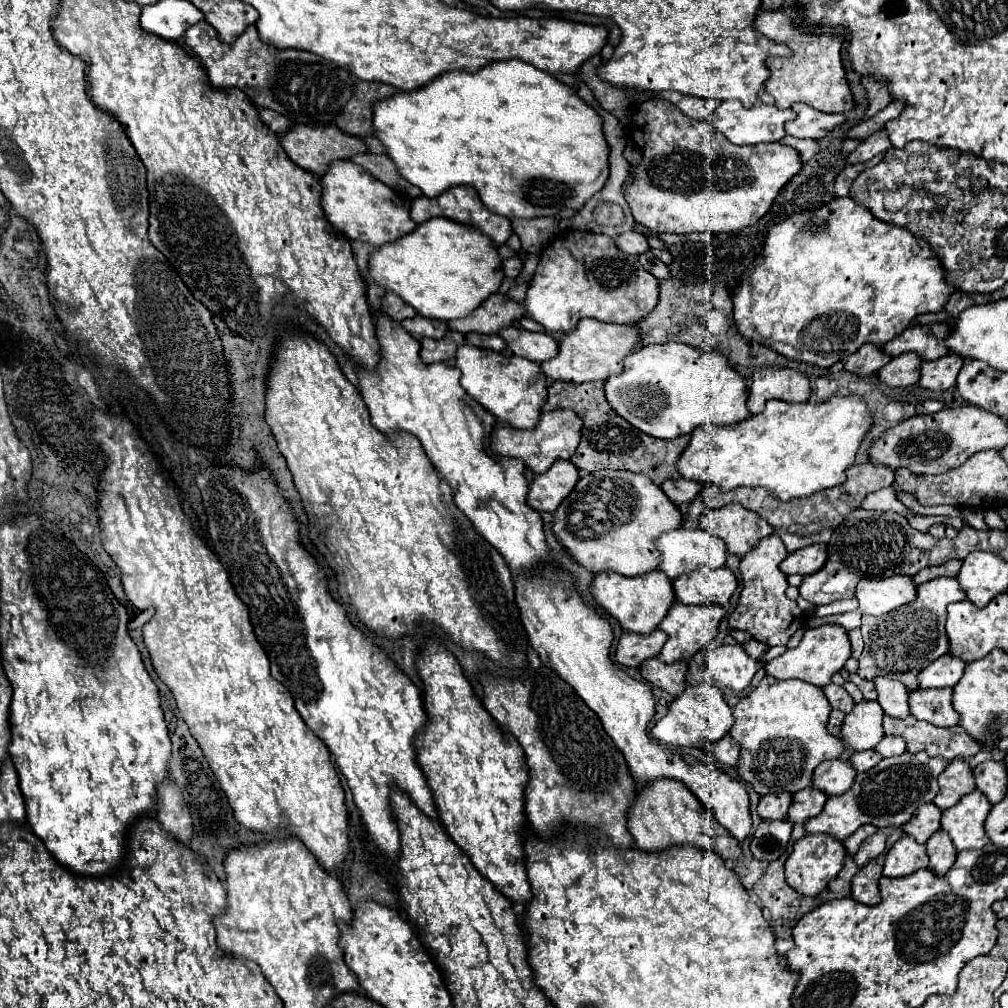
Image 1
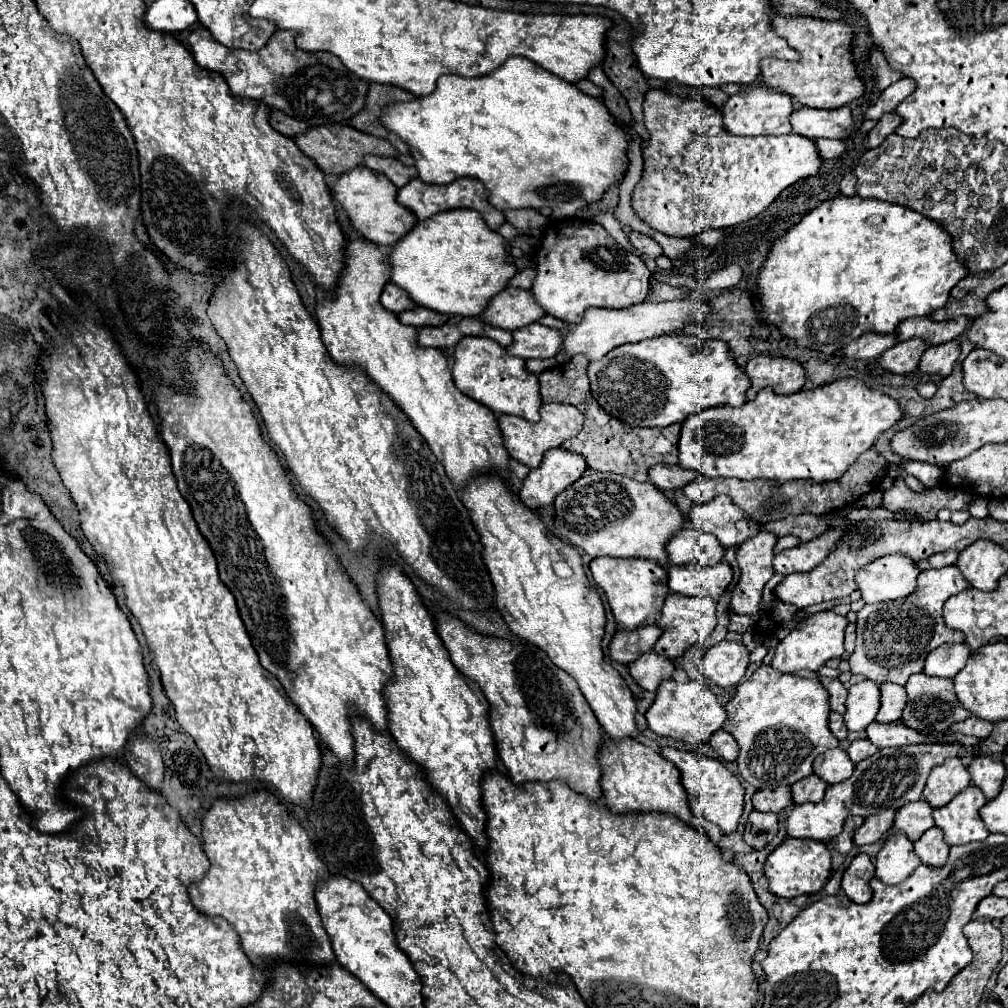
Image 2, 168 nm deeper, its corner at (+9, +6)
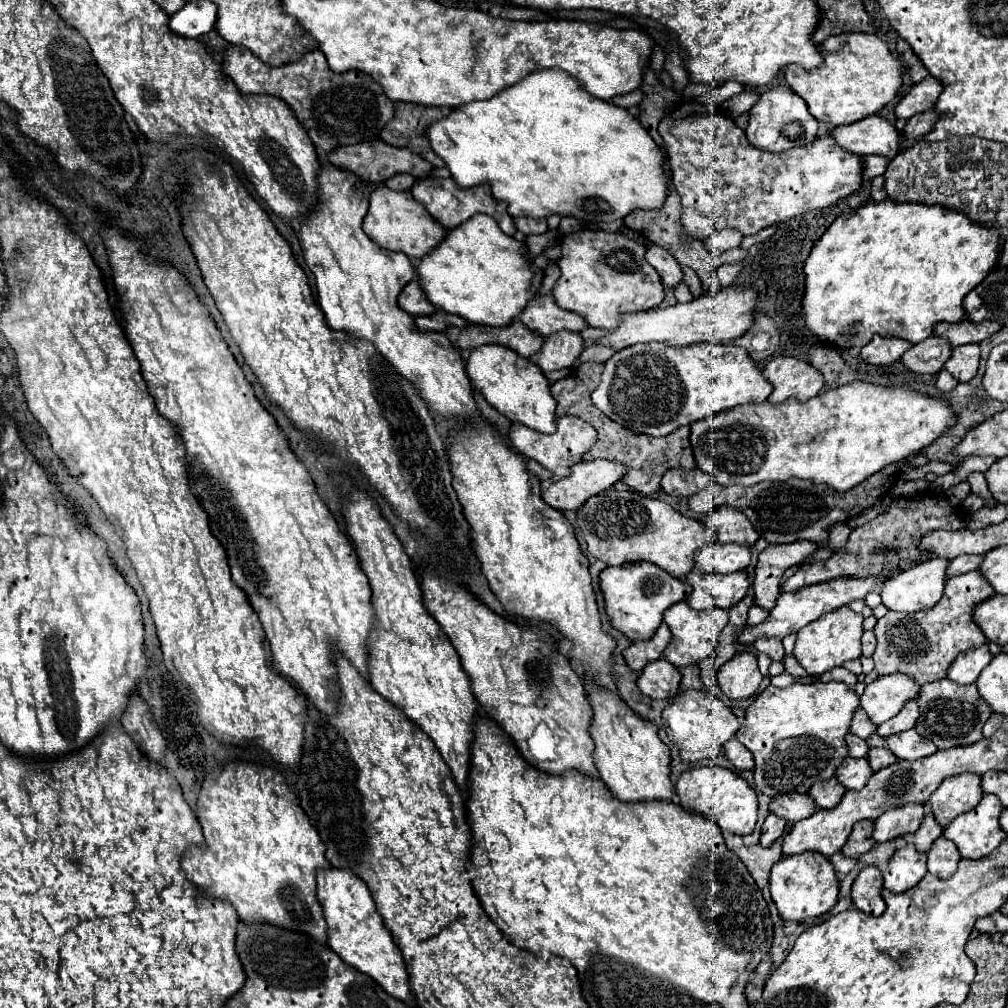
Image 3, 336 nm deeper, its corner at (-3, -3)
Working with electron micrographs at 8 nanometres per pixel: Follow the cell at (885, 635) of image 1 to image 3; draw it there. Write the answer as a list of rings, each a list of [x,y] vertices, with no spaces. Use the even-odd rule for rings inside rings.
[[[969,571],[965,575],[947,579],[943,599],[927,613],[921,611],[915,615],[905,615],[899,611],[887,611],[887,615],[883,615],[875,625],[877,635],[877,649],[873,653],[875,669],[879,671],[879,675],[907,673],[919,685],[943,679],[947,675],[949,665],[955,661],[959,653],[987,643],[987,637],[973,621],[973,611],[979,603],[993,595],[995,591],[985,581],[985,577],[981,577],[979,571]]]

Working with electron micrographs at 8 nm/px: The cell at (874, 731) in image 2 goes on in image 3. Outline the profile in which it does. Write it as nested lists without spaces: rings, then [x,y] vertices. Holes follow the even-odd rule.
[[[909,729],[909,731],[903,731],[903,733],[895,733],[895,735],[887,737],[887,747],[899,759],[907,759],[907,761],[921,759],[921,757],[927,757],[927,755],[937,751],[937,747],[929,739],[921,737],[915,729]]]

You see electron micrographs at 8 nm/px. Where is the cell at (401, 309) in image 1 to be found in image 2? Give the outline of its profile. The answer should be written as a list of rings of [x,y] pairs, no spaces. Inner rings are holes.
[[[389,282],[389,284],[385,286],[385,290],[383,290],[383,294],[381,294],[381,304],[383,304],[385,310],[395,312],[395,314],[405,312],[405,310],[409,310],[409,308],[415,308],[415,302],[405,294],[405,290],[397,288],[393,282]]]

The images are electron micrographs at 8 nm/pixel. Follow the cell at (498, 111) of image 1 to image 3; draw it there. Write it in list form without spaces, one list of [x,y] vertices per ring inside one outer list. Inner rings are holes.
[[[537,69],[535,73],[527,75],[523,81],[519,81],[513,87],[503,89],[501,93],[497,93],[495,97],[487,99],[487,101],[473,101],[467,103],[459,109],[455,109],[449,117],[433,123],[427,131],[429,141],[433,151],[447,163],[453,179],[457,181],[459,187],[467,189],[467,187],[475,187],[481,183],[489,183],[493,187],[493,197],[497,201],[505,201],[509,205],[509,215],[511,217],[521,217],[527,213],[527,217],[539,219],[539,217],[549,217],[549,215],[571,215],[579,221],[595,221],[595,223],[611,223],[617,219],[627,217],[631,211],[635,209],[659,209],[667,195],[669,195],[669,175],[663,171],[663,151],[659,145],[655,145],[655,141],[649,137],[649,133],[641,127],[639,119],[635,119],[627,109],[617,107],[609,101],[597,99],[591,93],[585,91],[585,87],[581,83],[577,83],[569,73],[565,71],[555,71],[555,69]]]

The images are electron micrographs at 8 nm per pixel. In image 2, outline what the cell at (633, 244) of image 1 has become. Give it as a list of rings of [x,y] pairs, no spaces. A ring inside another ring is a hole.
[[[629,232],[629,240],[631,240],[631,244],[641,252],[641,254],[647,254],[647,256],[651,256],[651,258],[657,258],[659,254],[661,254],[661,246],[653,240],[653,238],[649,238],[649,236],[645,236],[645,234],[641,234],[641,232]]]

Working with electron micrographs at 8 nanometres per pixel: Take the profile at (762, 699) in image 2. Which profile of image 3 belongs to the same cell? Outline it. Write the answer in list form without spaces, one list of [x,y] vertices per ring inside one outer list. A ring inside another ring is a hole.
[[[829,681],[829,683],[795,683],[785,689],[769,685],[761,691],[751,707],[747,709],[745,723],[735,733],[735,739],[741,741],[755,759],[755,789],[775,799],[787,793],[807,793],[815,781],[831,779],[835,769],[847,757],[845,735],[849,733],[849,723],[853,713],[859,709],[859,697],[855,689],[847,683]]]

